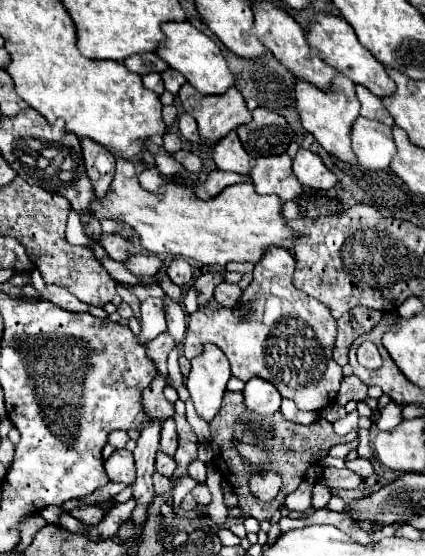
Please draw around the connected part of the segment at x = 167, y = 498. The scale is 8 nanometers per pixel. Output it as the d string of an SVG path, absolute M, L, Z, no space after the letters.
M154 474L154 488L156 488L156 496L160 496L168 506L172 506L172 486L170 486L170 480L160 476L160 474Z

